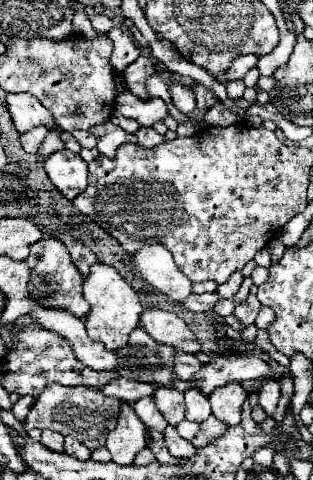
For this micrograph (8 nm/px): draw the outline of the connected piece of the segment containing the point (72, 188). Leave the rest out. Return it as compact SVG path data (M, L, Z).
M56 151L44 161L44 169L52 181L52 185L66 197L78 197L88 185L88 165L84 159L70 151Z

